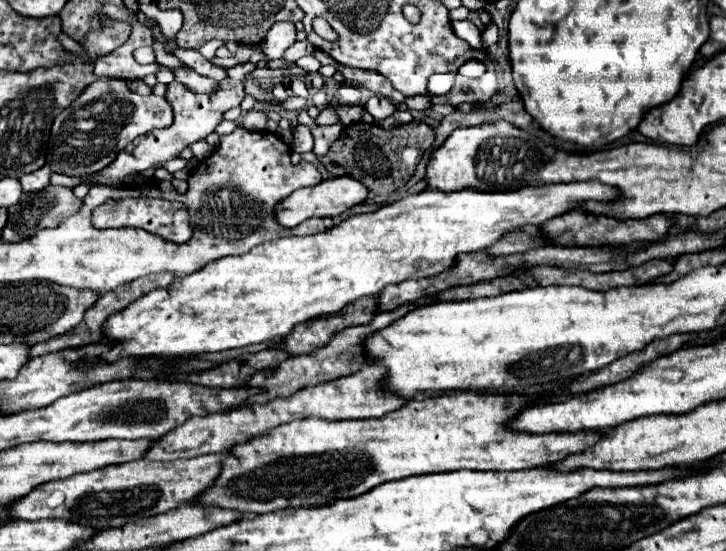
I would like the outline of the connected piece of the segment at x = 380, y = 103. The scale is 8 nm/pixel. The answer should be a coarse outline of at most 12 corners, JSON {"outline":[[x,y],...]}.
{"outline":[[369,97],[365,109],[375,121],[395,113],[395,103],[385,97]]}

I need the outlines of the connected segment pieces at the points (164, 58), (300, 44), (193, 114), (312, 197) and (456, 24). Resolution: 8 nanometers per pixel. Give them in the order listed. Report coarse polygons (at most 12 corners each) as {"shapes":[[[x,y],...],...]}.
{"shapes":[[[153,45],[157,63],[171,69],[183,65],[175,55],[161,55],[161,47]],[[295,41],[283,55],[285,61],[297,61],[311,55],[315,47]],[[225,77],[203,95],[173,81],[165,99],[175,121],[129,143],[93,175],[121,179],[179,157],[245,99],[243,81]],[[349,175],[297,189],[277,221],[337,217],[365,203],[369,189]],[[469,19],[453,21],[455,35],[481,49],[481,29]]]}

